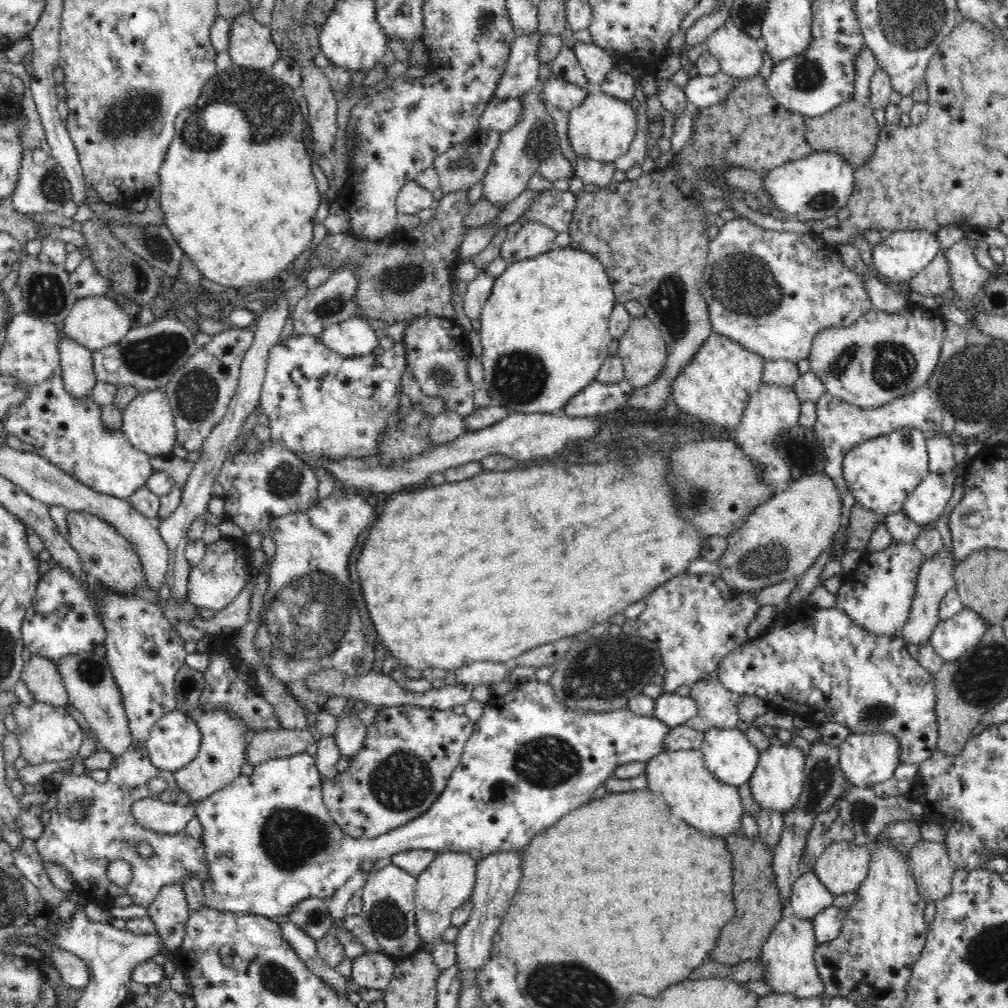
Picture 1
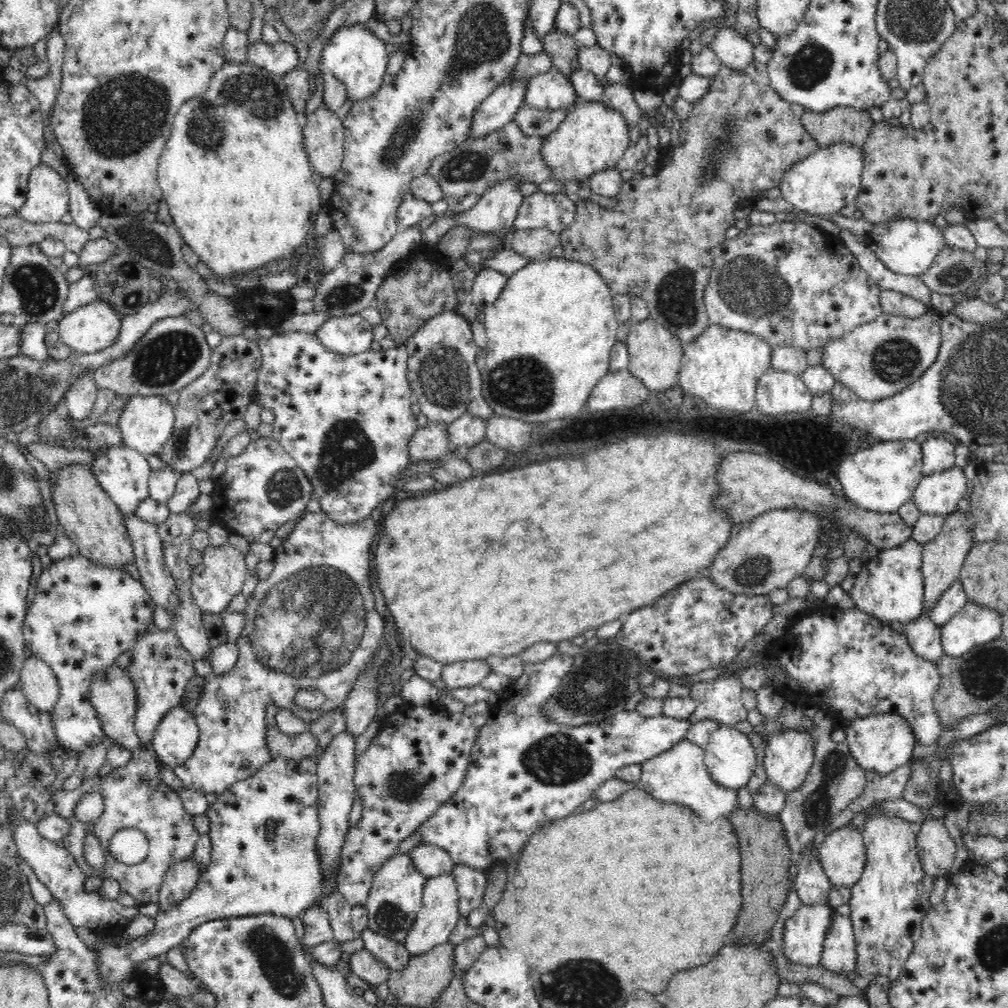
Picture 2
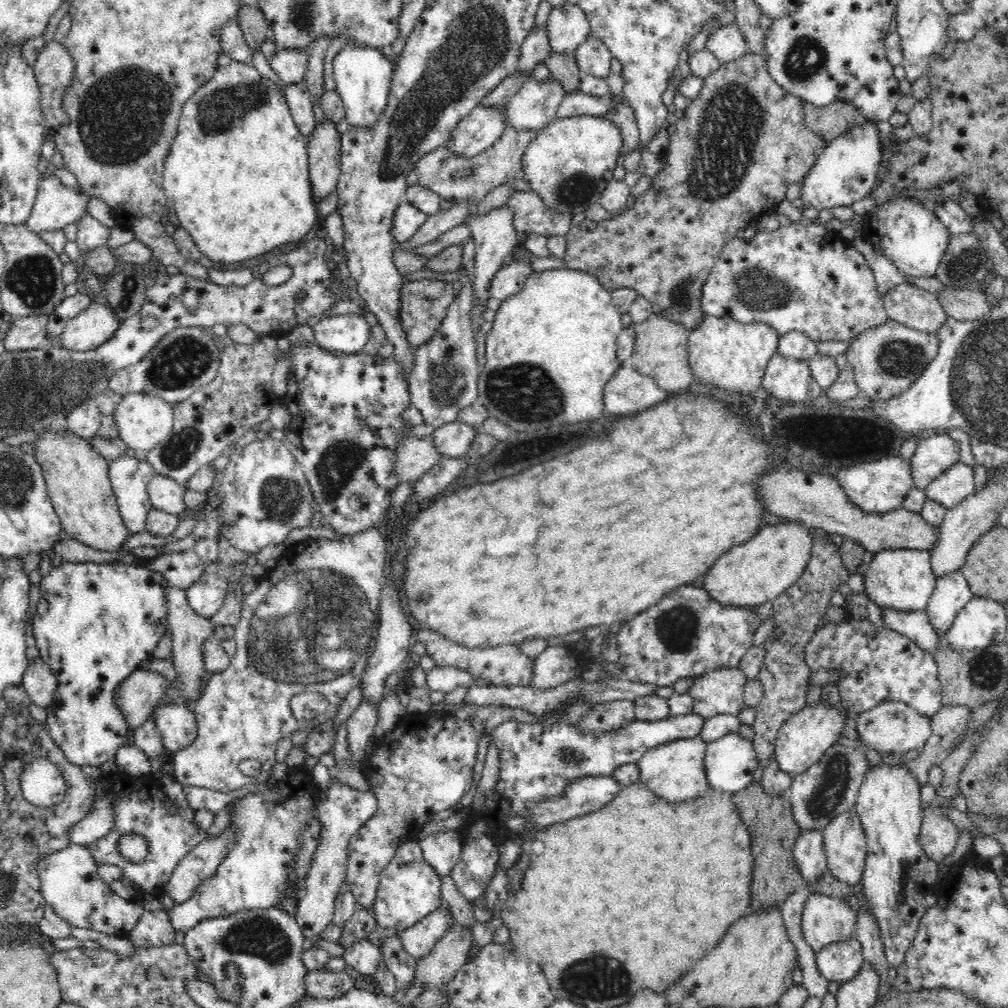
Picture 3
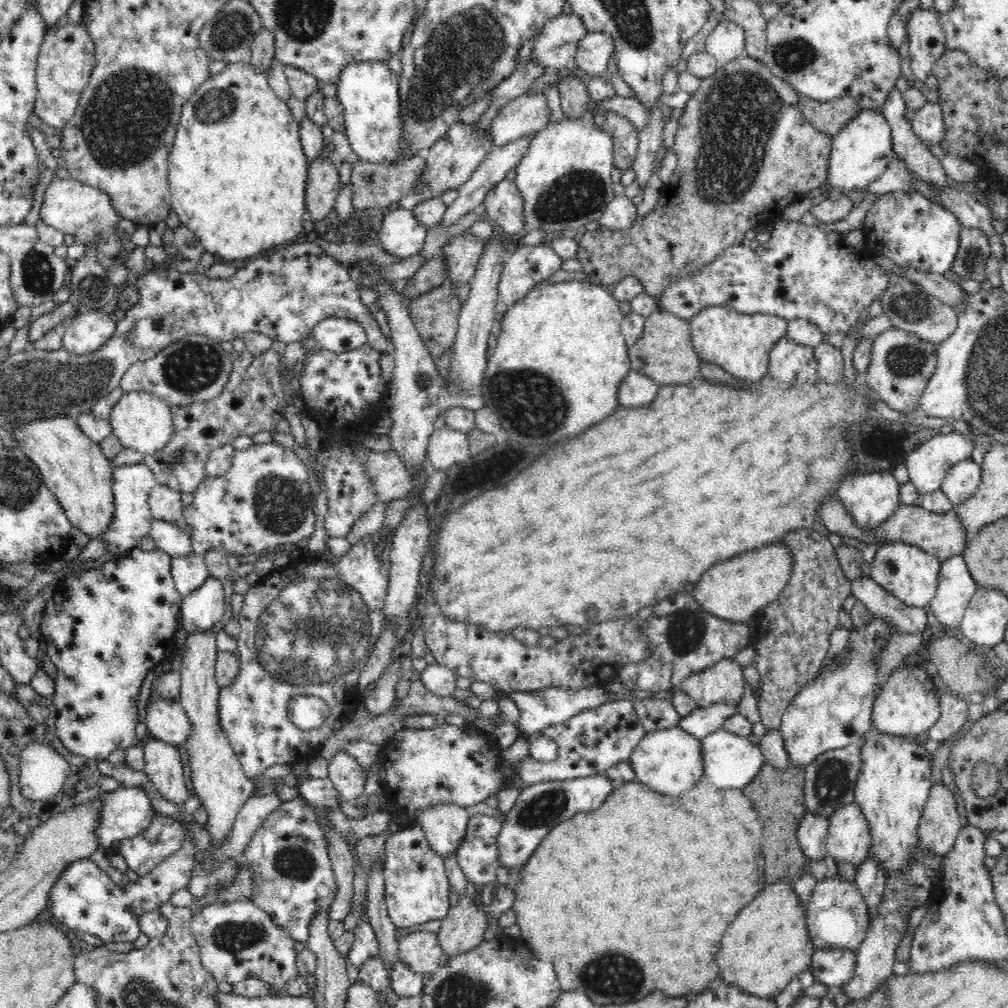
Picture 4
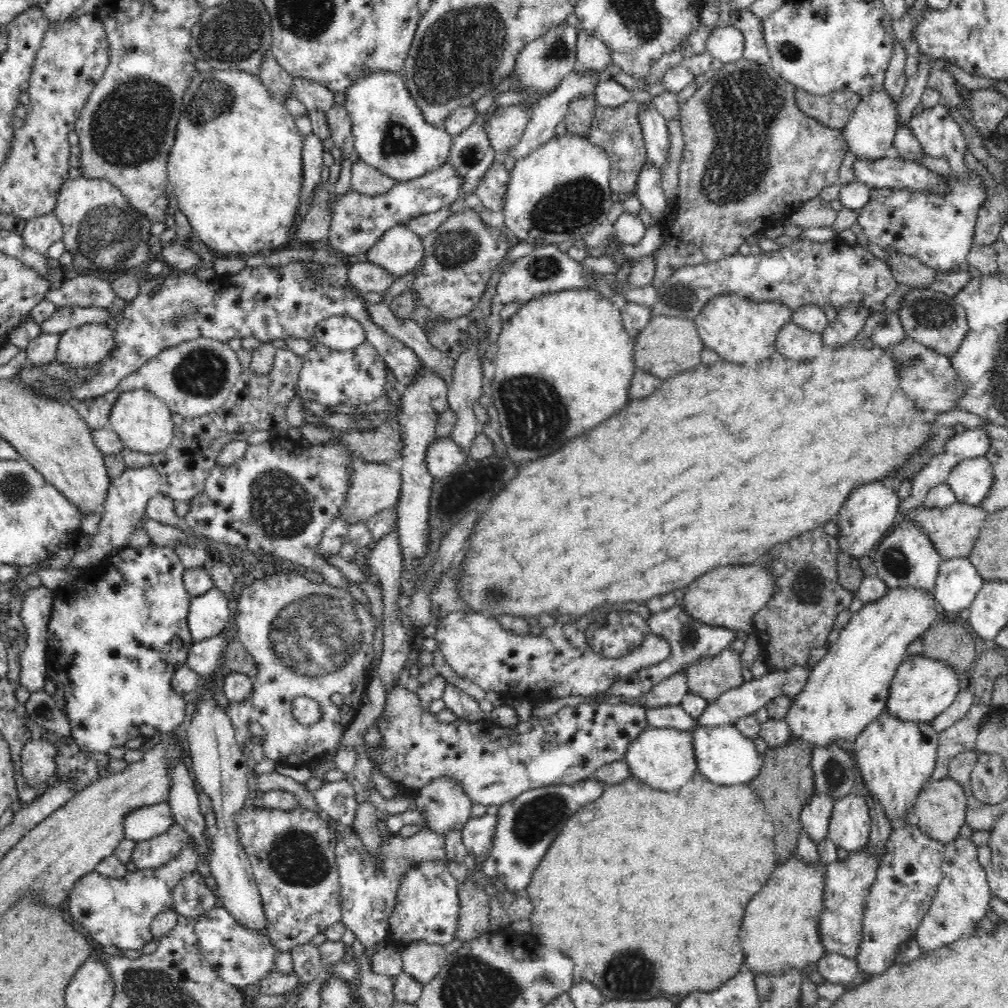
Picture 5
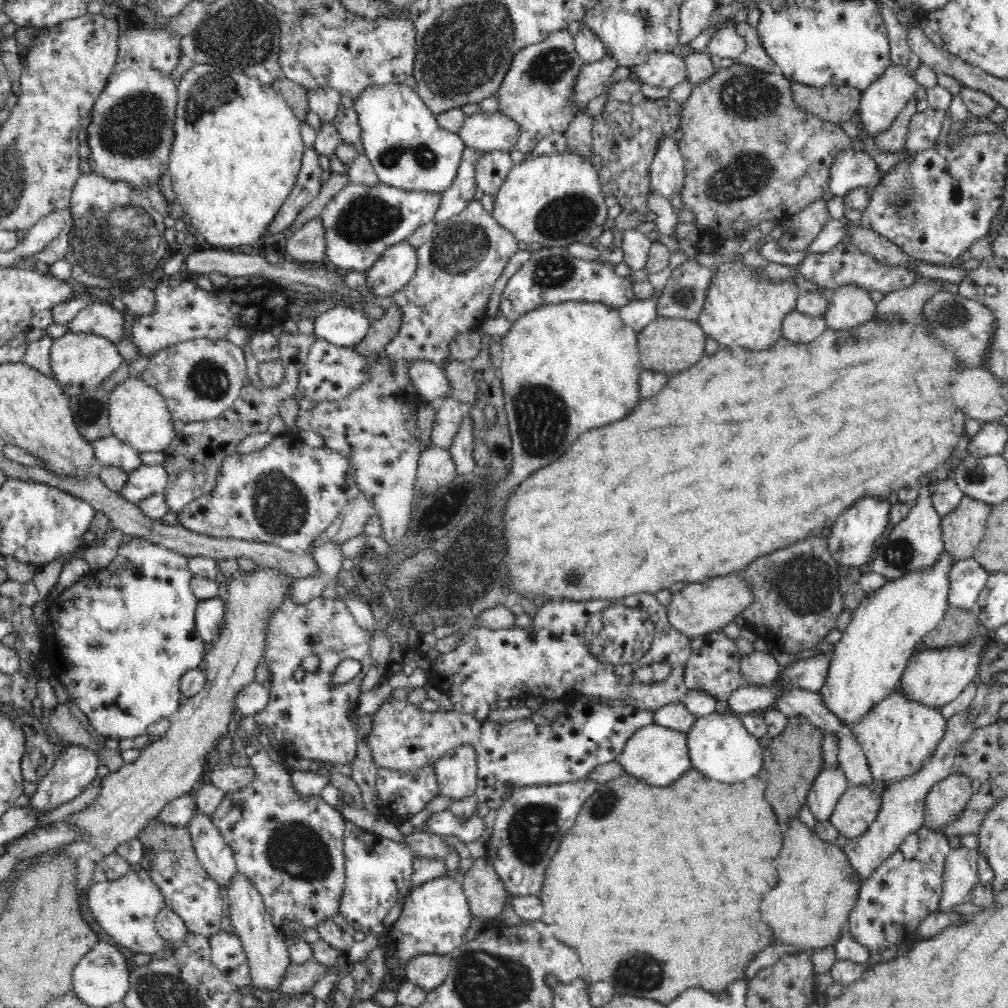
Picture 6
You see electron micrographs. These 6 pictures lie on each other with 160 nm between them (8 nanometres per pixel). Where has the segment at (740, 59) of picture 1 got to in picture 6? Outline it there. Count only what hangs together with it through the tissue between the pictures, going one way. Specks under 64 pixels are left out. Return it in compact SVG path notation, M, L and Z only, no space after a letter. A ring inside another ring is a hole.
M746 8L736 10L731 26L716 32L707 45L707 51L721 59L728 58L738 61L738 58L745 52L745 41L742 36L738 35L736 23L746 20L747 12Z

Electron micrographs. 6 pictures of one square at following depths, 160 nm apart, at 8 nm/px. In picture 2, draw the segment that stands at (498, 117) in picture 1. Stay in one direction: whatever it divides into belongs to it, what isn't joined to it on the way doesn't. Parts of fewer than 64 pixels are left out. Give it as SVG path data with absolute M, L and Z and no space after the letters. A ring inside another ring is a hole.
M523 103L513 120L526 136L546 137L560 126L570 110L538 110Z

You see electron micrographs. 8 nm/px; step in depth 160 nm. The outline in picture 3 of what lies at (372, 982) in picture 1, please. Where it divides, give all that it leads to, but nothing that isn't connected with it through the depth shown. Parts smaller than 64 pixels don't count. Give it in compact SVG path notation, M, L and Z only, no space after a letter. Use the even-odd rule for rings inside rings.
M364 938L345 947L343 958L353 974L374 974L380 964L381 952L377 945Z

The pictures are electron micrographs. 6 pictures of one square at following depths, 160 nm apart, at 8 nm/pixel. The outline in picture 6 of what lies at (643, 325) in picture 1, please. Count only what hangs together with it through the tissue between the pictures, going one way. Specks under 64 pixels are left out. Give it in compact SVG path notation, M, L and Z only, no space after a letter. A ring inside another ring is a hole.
M657 315L656 320L637 334L637 347L641 365L649 371L672 375L694 366L705 354L707 334L697 321L666 318Z

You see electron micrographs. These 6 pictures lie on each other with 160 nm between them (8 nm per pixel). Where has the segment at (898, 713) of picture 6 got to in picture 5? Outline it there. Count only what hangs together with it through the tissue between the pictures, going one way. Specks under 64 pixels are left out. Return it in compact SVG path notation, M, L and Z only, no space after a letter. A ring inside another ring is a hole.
M884 711L854 741L854 762L869 794L879 800L894 829L903 830L915 809L918 794L932 779L938 756L939 734L930 722L902 722Z

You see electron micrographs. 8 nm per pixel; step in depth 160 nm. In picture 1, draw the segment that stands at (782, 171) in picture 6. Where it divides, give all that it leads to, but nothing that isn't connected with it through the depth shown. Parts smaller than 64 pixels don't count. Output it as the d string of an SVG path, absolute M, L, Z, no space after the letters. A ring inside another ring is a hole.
M760 74L753 78L734 79L733 90L725 102L701 110L690 140L675 154L672 166L669 165L662 171L644 173L634 181L612 181L609 187L602 188L601 191L581 190L576 194L576 208L568 230L572 239L570 247L584 250L596 257L612 283L616 300L620 303L634 299L641 302L644 315L656 325L667 344L663 371L649 385L634 389L623 410L664 410L676 376L713 332L707 302L703 297L703 272L711 240L707 233L708 214L704 214L701 205L704 197L696 189L696 181L704 179L712 182L712 178L717 178L717 171L721 171L721 178L726 180L726 164L750 168L766 178L774 168L812 154L814 150L805 139L803 118L801 114L784 109L770 95L767 80L760 77Z

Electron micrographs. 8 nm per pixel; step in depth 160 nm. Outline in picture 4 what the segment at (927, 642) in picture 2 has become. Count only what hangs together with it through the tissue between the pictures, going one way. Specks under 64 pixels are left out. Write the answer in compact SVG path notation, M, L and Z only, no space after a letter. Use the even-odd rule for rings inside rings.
M860 577L851 582L854 596L873 612L875 618L894 625L898 634L920 634L926 630L924 607L908 607L896 596L882 589L871 577Z

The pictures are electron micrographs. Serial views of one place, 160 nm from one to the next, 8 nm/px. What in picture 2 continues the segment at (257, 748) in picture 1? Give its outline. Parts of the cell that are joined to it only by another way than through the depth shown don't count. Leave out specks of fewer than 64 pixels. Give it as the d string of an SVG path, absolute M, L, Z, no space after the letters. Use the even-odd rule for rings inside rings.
M267 724L266 734L267 747L273 758L284 756L300 760L314 753L319 745L310 728L297 735L287 735L278 727L273 728Z

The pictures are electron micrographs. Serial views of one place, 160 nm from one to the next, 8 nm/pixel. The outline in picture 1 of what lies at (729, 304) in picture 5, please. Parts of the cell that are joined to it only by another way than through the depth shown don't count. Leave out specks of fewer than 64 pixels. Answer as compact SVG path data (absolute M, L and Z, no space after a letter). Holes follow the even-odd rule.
M712 332L704 346L680 371L672 384L671 398L684 413L695 416L702 424L735 429L741 421L744 409L759 386L765 360L755 352L746 350L731 338Z

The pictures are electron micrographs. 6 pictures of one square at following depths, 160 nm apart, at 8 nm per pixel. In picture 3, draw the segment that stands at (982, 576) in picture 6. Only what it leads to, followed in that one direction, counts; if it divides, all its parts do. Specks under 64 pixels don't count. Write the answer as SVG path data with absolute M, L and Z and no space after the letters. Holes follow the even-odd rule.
M962 570L937 578L936 588L925 608L929 621L936 630L946 632L954 617L973 597L973 592Z

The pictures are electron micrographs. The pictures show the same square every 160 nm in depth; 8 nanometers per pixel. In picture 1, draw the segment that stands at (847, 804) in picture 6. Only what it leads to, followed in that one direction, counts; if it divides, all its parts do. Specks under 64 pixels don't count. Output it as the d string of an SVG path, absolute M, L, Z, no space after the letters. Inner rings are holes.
M832 842L818 858L814 871L833 894L857 892L869 870L870 846Z

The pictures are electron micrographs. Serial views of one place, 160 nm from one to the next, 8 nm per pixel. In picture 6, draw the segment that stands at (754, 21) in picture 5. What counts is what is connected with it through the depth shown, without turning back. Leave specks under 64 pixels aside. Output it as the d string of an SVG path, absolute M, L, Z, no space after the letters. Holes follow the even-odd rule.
M742 20L736 23L736 31L745 41L745 52L738 58L740 64L754 66L764 72L777 71L776 64L761 44L757 28L753 28L748 21Z

